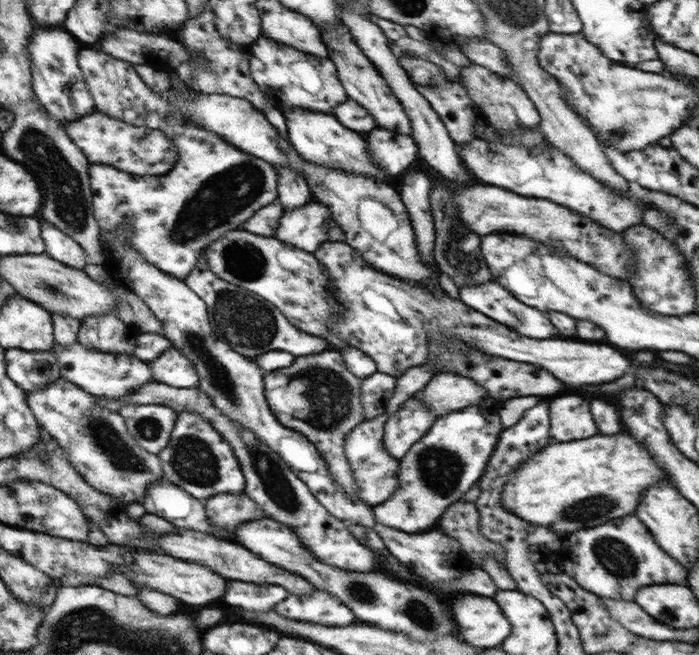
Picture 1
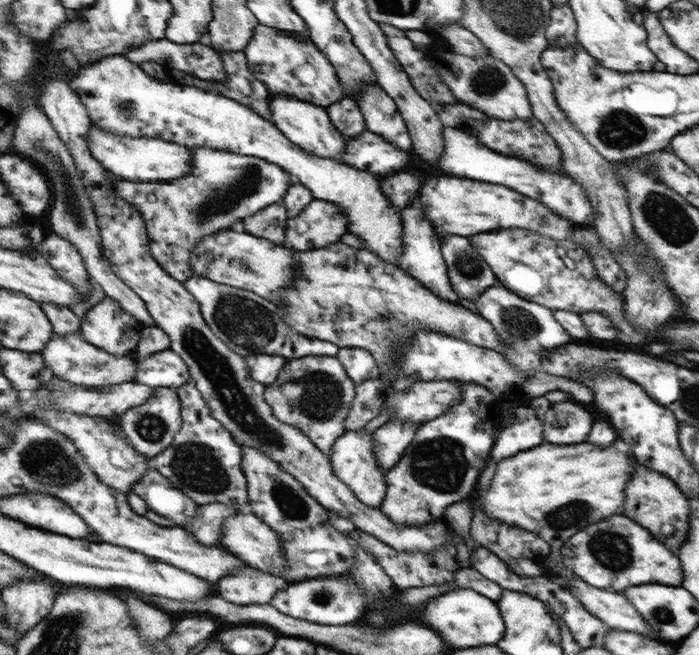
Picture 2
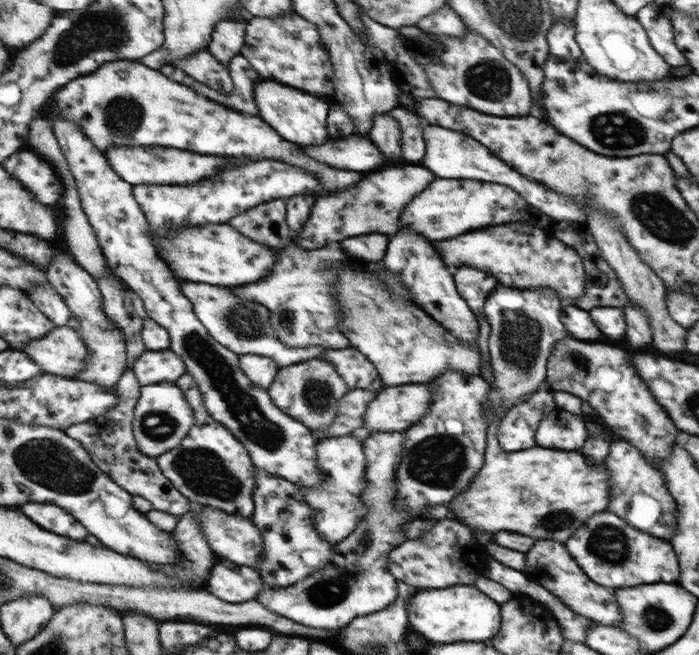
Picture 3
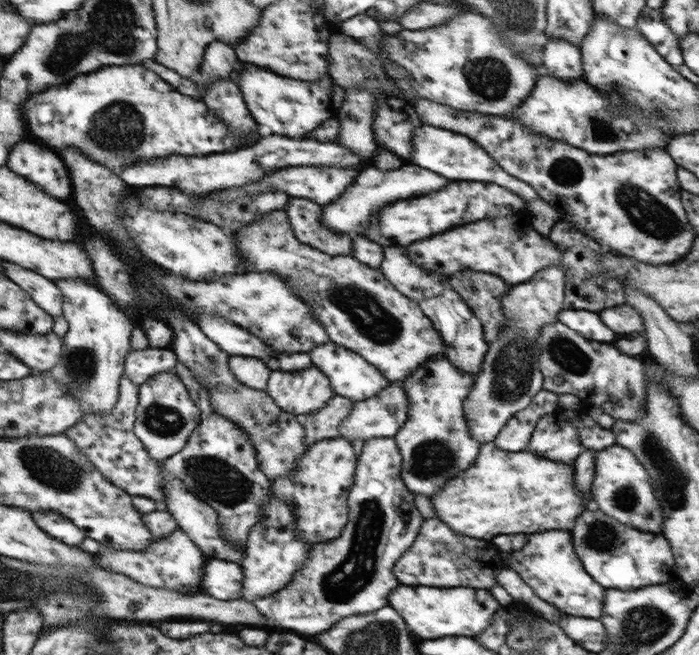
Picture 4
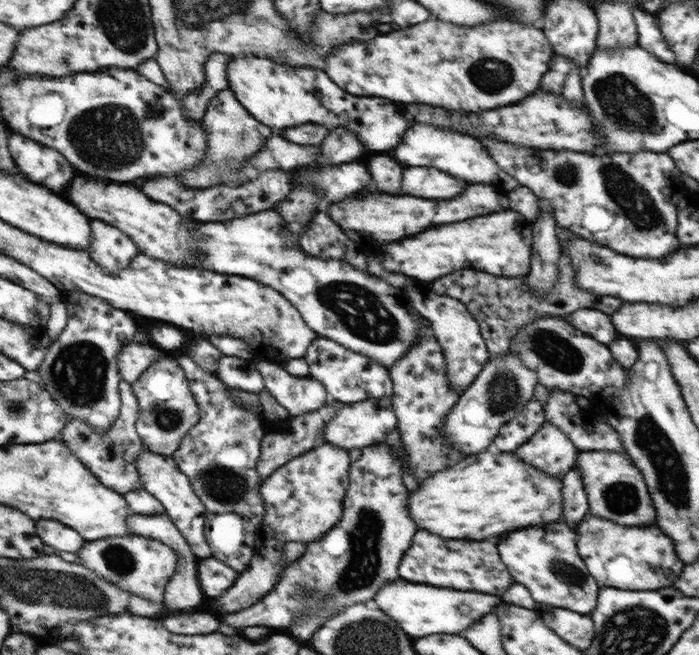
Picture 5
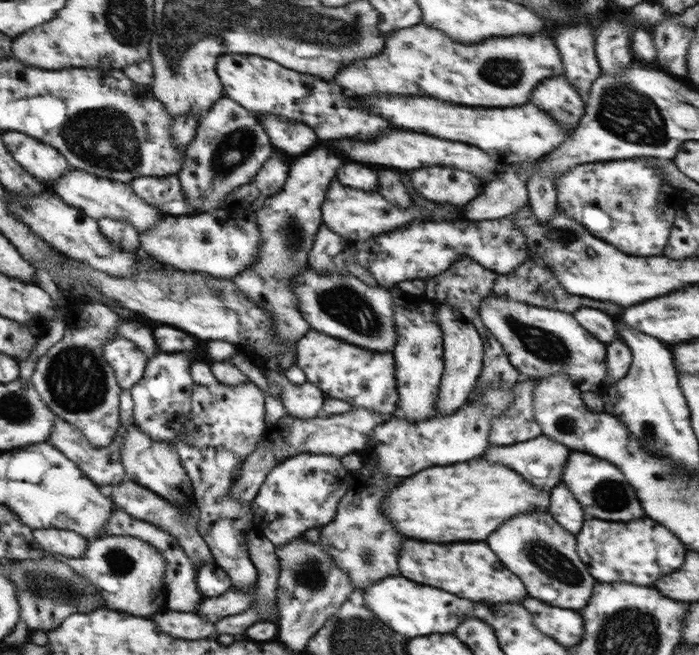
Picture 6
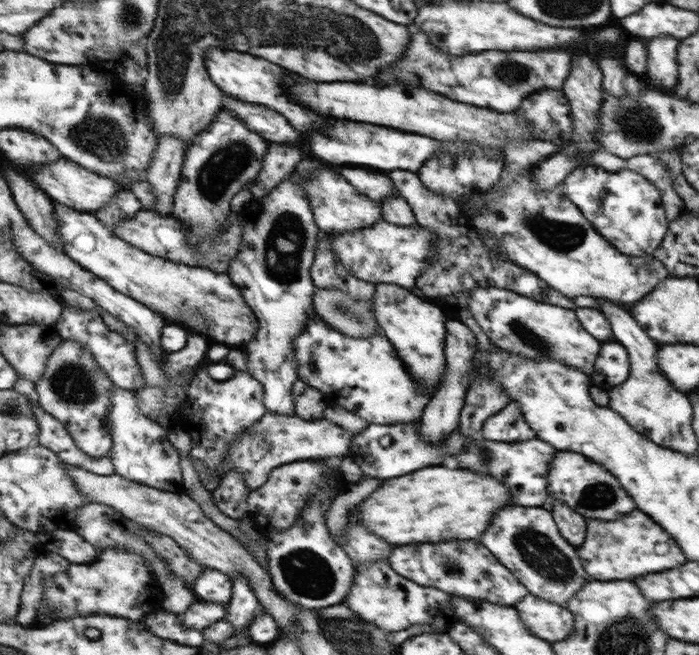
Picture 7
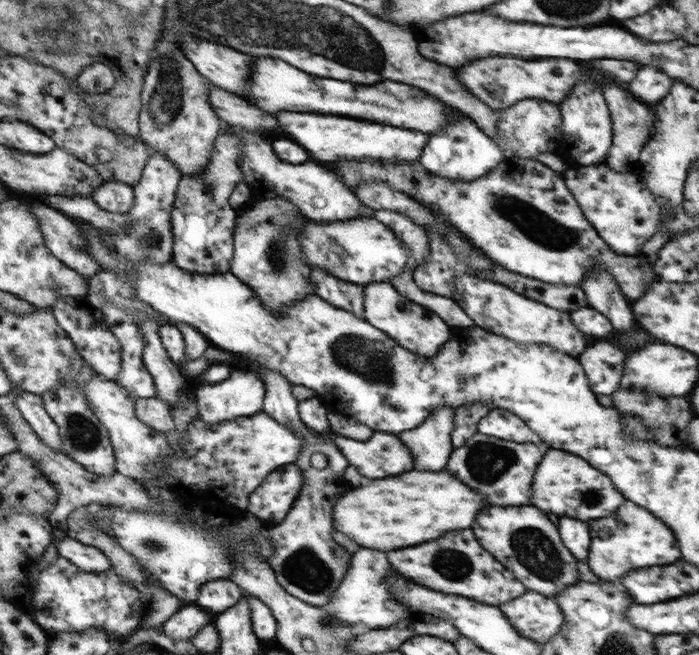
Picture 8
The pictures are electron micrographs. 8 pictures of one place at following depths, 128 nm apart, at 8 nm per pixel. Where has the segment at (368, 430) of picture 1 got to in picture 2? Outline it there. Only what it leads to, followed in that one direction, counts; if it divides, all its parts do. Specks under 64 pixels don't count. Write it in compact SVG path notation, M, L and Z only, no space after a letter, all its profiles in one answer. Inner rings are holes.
M357 429L344 431L332 445L332 452L328 455L331 460L332 470L345 486L352 490L365 506L369 508L380 508L384 500L384 493L387 492L387 480L384 478L384 470L378 466L375 455L373 455L373 430Z

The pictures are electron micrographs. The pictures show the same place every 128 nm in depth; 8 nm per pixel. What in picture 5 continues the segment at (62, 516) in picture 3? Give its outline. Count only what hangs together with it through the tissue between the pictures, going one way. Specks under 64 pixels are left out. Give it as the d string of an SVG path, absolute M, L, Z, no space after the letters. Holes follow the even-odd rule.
M41 518L41 522L37 522L37 532L41 534L41 538L45 538L49 546L59 551L78 553L86 543L85 538L77 530L53 519Z

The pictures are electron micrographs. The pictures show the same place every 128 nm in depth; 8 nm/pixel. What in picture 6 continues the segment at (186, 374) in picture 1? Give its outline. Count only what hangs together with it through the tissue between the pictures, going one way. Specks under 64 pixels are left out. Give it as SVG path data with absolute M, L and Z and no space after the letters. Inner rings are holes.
M121 336L111 338L105 344L104 353L105 358L116 370L116 377L122 389L132 389L139 383L150 361L135 342Z

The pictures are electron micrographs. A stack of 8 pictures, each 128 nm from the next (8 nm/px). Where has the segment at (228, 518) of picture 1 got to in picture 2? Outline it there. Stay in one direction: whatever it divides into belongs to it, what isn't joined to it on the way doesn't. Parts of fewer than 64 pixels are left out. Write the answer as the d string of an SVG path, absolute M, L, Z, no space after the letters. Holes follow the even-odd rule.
M219 502L198 505L191 522L181 524L183 530L188 531L203 545L215 545L219 541L221 524L225 518L240 512L235 507L230 507Z

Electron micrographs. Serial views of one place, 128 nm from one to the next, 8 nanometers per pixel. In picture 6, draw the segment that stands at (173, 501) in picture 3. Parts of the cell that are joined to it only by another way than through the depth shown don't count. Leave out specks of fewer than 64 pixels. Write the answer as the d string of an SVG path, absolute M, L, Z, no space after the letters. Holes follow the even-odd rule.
M122 389L121 404L120 404L120 414L121 414L121 428L117 431L115 439L111 445L104 447L98 447L91 443L91 439L85 437L85 433L81 429L75 427L71 423L59 418L55 420L55 428L53 428L53 434L49 436L49 443L52 443L57 447L57 449L63 451L65 456L73 459L81 470L84 470L88 474L89 478L93 479L102 488L110 488L113 484L121 484L129 480L127 476L127 469L125 469L124 462L121 461L121 448L125 444L125 434L129 430L129 424L134 422L135 418L135 403L133 400L133 395L130 389Z

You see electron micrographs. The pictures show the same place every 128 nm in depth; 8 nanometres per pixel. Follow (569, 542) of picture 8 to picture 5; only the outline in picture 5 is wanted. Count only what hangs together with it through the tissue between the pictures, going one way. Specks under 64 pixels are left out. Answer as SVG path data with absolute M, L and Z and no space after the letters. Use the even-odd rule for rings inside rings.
M573 468L563 476L565 492L563 492L563 517L565 521L577 525L587 515L589 506L587 492L584 490L583 475Z

